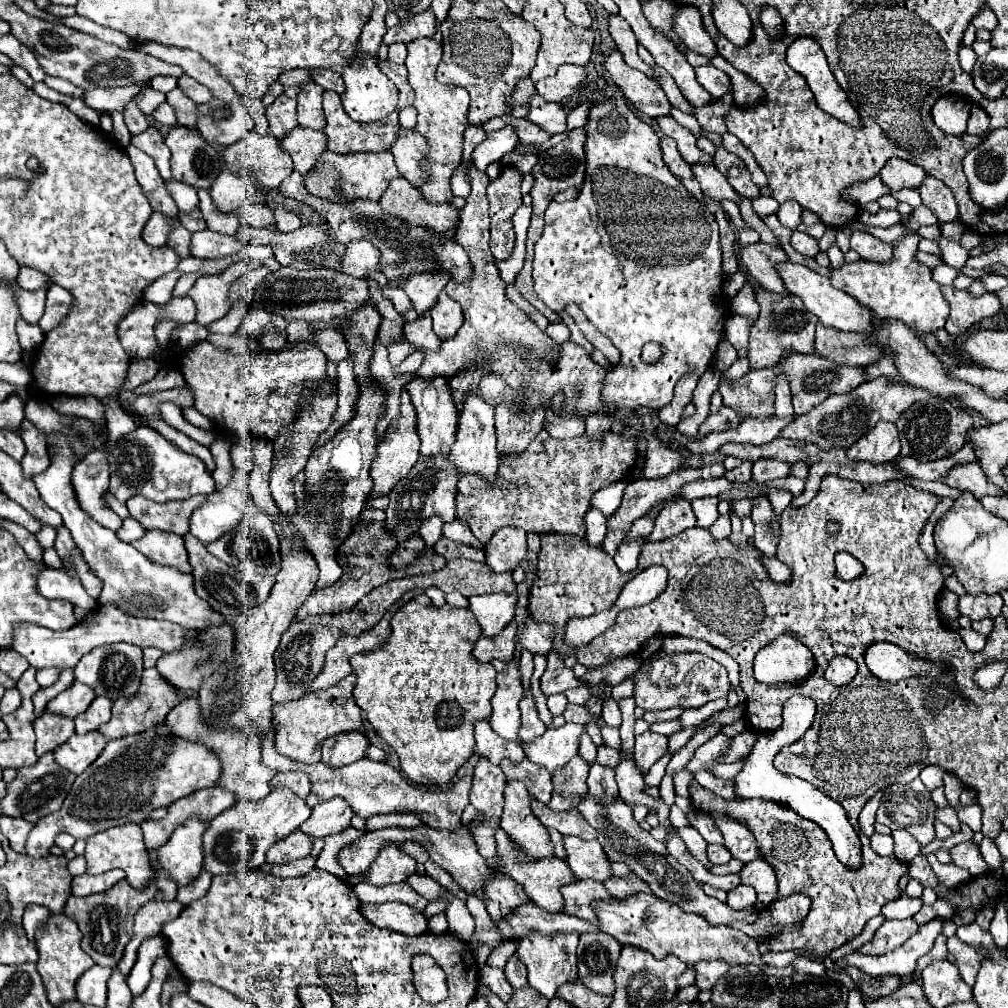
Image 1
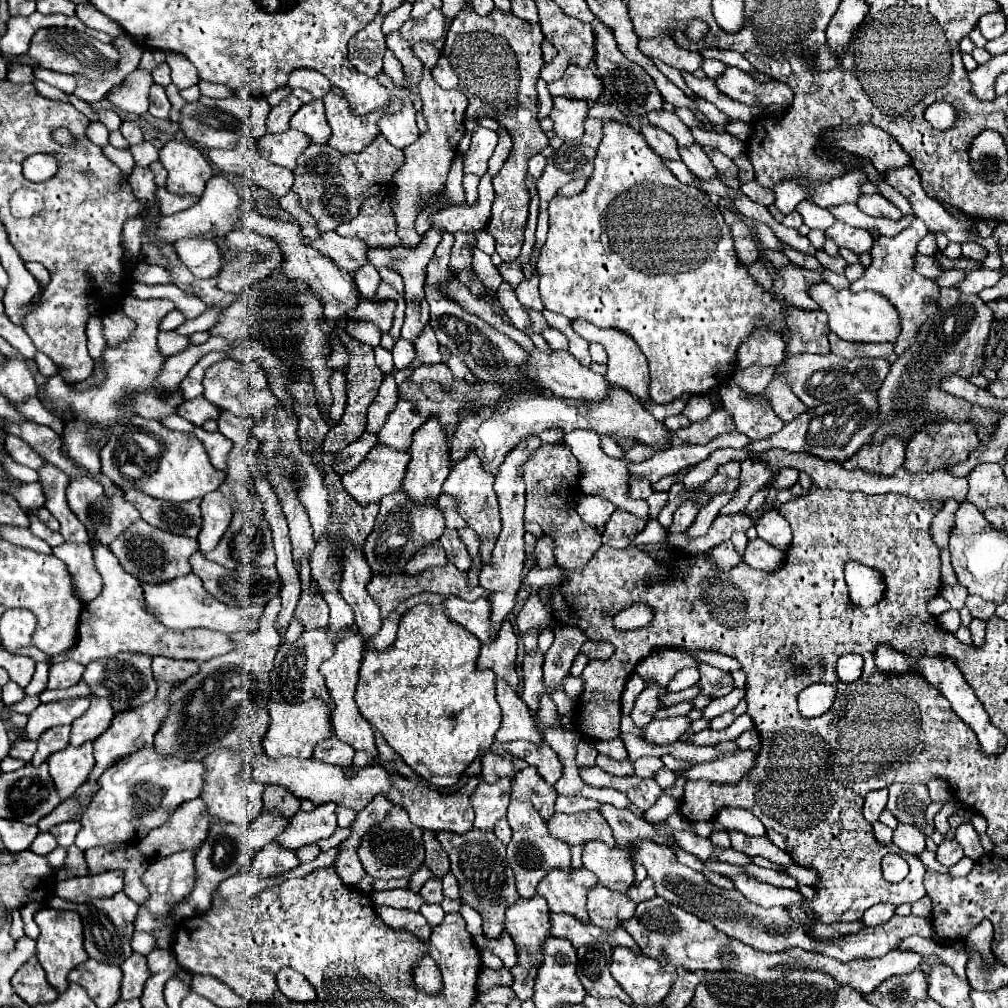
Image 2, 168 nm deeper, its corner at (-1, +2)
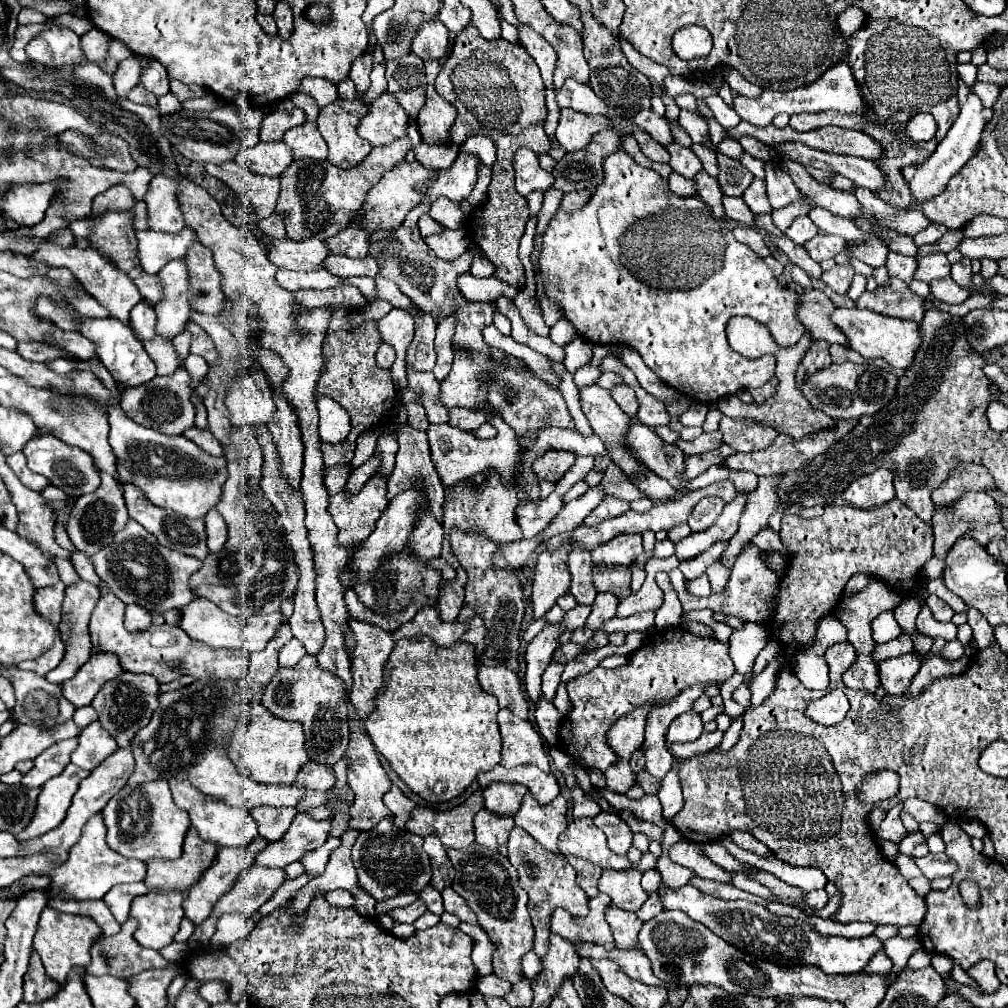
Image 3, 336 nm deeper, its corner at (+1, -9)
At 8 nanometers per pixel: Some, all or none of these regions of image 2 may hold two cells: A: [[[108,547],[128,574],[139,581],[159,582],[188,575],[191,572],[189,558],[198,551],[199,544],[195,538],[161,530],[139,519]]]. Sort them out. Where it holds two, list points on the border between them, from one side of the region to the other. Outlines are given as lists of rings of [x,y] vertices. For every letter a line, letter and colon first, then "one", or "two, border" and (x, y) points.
A: one

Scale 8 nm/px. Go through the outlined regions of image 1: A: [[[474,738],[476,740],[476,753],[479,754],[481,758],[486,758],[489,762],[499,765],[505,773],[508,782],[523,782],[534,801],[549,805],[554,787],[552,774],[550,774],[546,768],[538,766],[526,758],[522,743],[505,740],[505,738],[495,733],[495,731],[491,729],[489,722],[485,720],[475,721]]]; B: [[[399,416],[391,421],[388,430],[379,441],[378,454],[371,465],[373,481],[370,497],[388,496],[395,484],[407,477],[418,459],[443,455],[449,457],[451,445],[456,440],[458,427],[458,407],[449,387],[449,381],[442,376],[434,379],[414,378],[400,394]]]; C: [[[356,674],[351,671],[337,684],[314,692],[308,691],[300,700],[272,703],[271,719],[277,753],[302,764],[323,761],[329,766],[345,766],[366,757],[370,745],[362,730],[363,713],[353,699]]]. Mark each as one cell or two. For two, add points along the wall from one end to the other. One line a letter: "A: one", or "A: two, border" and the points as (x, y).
A: two, border (525, 756), (521, 761), (517, 762), (503, 758), (497, 764)
B: two, border (404, 388), (416, 414), (415, 428), (419, 439), (418, 452), (420, 457)
C: two, border (361, 730), (349, 729), (327, 737), (320, 745), (321, 760)

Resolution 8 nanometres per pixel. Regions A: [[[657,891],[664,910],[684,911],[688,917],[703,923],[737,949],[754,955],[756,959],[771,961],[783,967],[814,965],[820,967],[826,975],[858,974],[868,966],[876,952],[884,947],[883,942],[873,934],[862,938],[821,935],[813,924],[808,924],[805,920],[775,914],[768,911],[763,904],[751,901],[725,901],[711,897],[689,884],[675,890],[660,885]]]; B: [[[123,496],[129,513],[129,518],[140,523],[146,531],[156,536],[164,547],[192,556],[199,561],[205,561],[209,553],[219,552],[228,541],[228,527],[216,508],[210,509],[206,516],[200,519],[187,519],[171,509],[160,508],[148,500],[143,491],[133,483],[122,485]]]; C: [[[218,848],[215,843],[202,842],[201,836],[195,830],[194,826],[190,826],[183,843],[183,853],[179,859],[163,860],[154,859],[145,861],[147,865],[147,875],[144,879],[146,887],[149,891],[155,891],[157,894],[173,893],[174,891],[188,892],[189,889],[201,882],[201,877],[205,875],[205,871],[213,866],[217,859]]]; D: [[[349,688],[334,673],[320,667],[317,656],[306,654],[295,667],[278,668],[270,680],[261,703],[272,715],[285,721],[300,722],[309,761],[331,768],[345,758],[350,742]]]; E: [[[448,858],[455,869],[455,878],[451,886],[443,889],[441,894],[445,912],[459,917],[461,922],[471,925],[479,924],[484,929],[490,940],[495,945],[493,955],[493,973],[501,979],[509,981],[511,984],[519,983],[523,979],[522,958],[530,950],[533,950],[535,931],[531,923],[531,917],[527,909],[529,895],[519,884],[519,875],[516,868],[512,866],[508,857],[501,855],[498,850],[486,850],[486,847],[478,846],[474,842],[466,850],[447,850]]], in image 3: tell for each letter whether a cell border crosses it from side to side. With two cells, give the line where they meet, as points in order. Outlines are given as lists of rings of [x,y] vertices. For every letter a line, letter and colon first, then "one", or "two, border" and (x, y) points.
A: one
B: two, border (203, 518), (206, 545), (209, 552)
C: one
D: one
E: two, border (451, 885), (465, 900), (479, 923)

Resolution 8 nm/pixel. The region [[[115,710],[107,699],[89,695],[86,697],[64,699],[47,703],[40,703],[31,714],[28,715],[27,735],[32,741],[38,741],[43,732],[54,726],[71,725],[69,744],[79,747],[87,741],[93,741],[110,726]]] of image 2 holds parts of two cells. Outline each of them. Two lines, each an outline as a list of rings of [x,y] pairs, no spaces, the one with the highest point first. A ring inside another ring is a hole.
[[[91,695],[80,698],[64,699],[40,703],[28,715],[27,735],[32,741],[38,741],[43,732],[54,726],[71,725],[90,708]]]
[[[91,695],[90,708],[71,724],[69,744],[79,747],[87,741],[93,741],[110,726],[115,710],[107,699]]]

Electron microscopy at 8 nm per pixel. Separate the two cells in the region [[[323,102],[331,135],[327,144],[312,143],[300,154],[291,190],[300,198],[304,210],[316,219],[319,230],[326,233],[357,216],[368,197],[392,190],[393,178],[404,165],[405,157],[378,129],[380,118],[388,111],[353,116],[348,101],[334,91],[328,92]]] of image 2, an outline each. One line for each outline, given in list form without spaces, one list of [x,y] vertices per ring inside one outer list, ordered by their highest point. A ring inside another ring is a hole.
[[[334,91],[323,97],[325,114],[331,135],[328,146],[342,153],[358,153],[370,146],[379,136],[380,118],[388,111],[377,111],[367,116],[353,116],[348,101]]]
[[[381,133],[358,153],[342,153],[327,144],[312,143],[297,159],[291,190],[300,198],[304,210],[312,214],[322,233],[336,231],[340,224],[360,213],[362,203],[377,193],[392,190],[393,178],[404,165],[404,152],[392,146]]]

